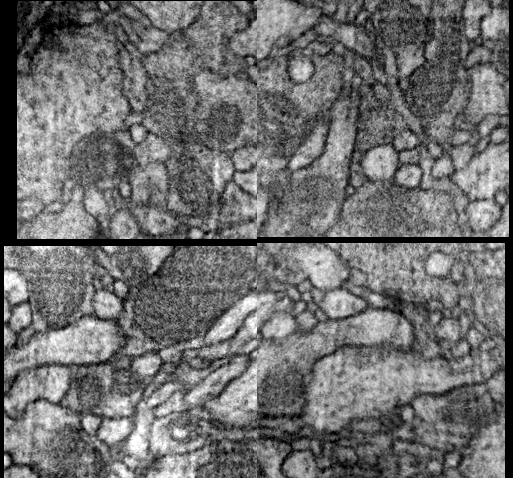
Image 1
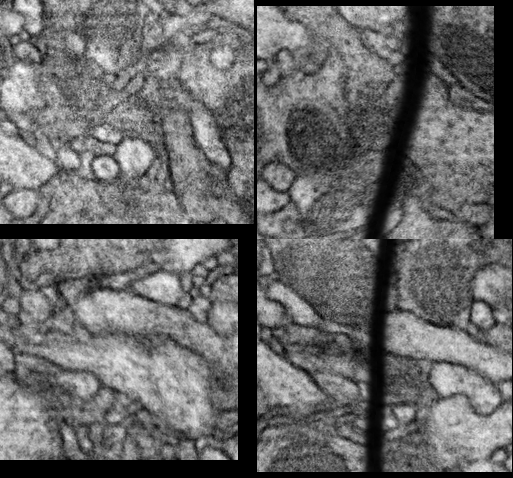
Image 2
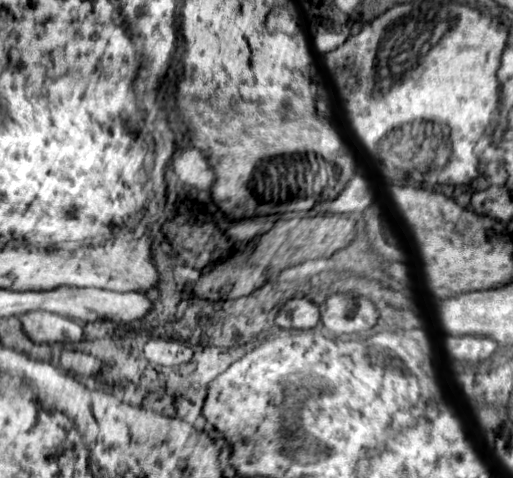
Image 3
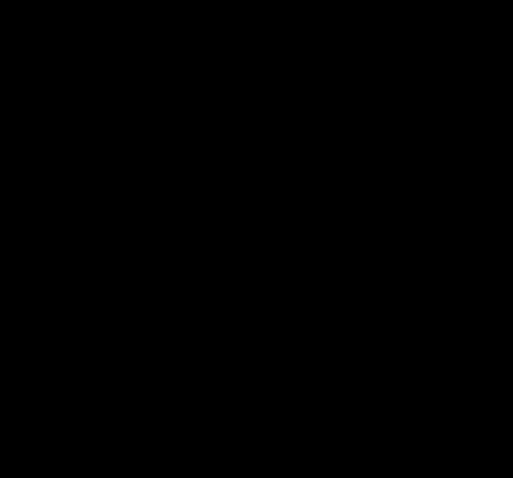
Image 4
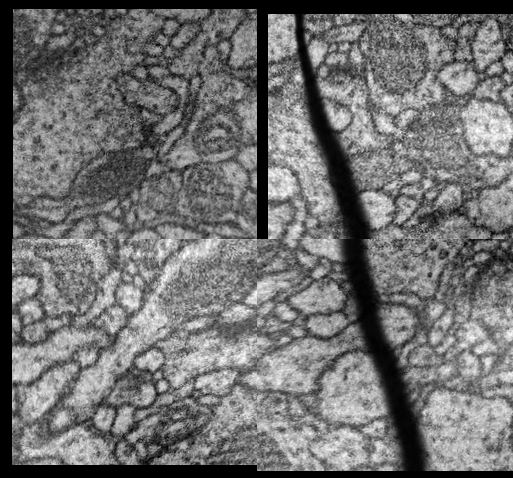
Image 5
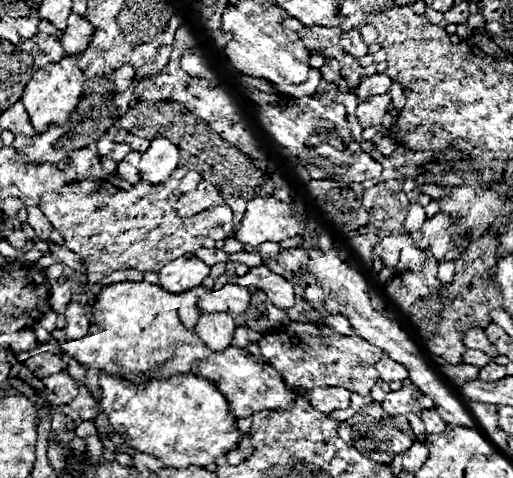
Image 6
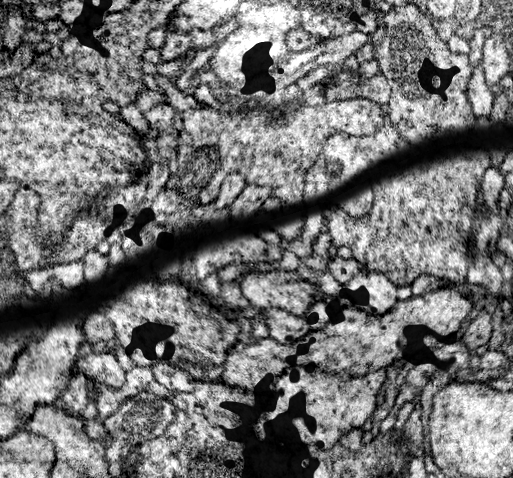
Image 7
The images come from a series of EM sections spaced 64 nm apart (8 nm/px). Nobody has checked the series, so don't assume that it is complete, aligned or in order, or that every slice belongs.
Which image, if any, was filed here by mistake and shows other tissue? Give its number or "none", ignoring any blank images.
3

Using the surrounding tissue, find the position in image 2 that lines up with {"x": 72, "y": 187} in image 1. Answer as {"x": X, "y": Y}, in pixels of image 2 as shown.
{"x": 416, "y": 195}

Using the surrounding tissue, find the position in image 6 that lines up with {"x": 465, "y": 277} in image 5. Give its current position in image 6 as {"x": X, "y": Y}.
{"x": 61, "y": 268}

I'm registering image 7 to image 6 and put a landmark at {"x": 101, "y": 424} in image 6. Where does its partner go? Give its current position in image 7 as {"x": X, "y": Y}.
{"x": 381, "y": 407}

